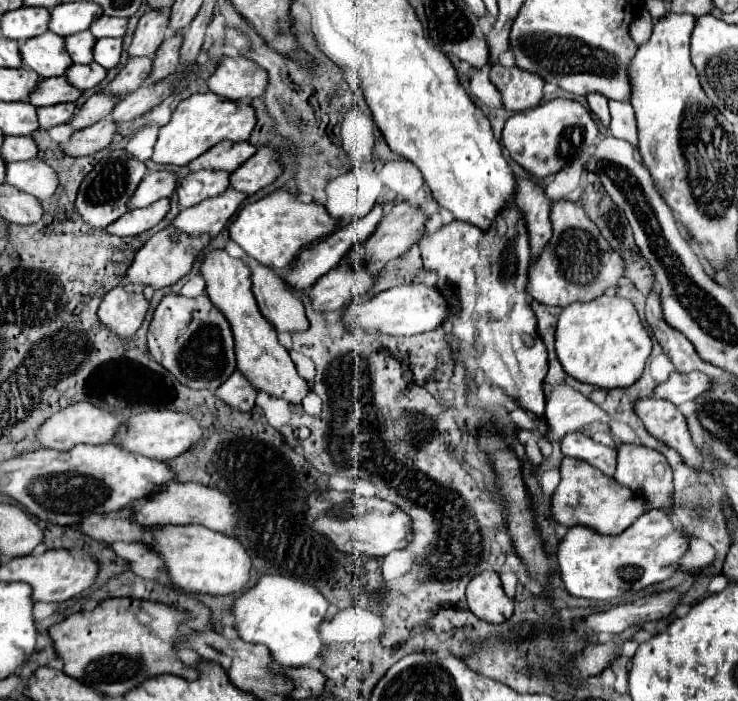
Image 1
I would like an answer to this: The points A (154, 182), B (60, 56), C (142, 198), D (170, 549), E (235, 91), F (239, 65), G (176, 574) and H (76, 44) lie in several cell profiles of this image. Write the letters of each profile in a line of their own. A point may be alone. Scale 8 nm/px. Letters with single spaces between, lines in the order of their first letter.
A C
B
D G
E F
H

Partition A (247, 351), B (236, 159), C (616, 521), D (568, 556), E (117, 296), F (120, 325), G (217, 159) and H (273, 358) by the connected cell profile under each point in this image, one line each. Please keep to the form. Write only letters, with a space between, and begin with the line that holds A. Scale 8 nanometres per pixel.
A H
B G
C
D
E F

